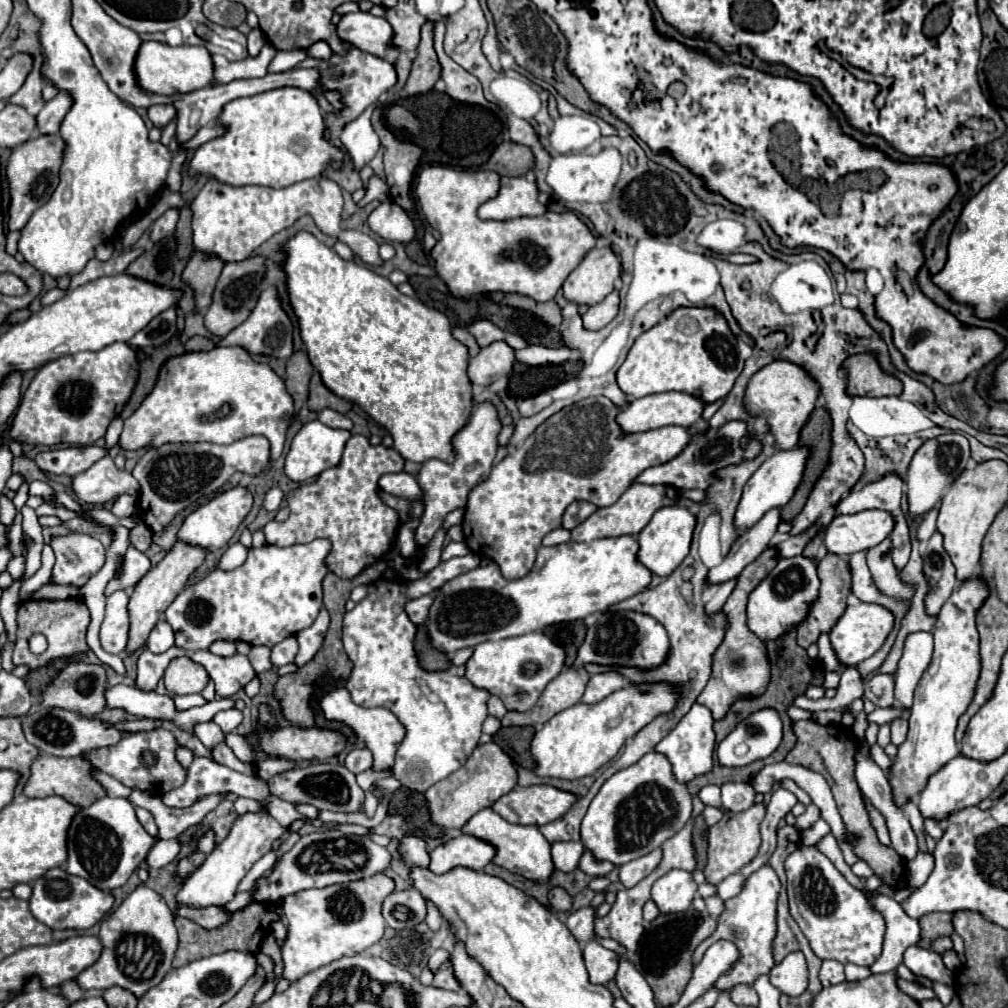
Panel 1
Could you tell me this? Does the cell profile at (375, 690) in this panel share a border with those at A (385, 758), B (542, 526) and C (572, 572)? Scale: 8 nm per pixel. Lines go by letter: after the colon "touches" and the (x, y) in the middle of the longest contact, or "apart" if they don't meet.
A: touches (390, 712)
B: touches (475, 554)
C: touches (454, 578)

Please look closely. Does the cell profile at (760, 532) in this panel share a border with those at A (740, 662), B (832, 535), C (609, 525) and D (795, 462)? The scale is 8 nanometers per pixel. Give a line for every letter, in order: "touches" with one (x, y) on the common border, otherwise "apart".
A: touches (752, 561)
B: apart
C: apart
D: touches (760, 518)

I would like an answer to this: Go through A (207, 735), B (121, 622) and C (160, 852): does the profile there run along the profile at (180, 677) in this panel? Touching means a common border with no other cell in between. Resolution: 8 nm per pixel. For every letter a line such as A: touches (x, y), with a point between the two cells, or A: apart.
A: apart
B: apart
C: apart

